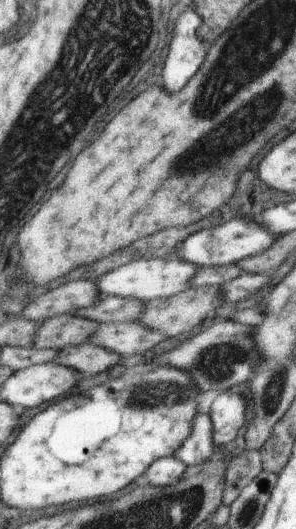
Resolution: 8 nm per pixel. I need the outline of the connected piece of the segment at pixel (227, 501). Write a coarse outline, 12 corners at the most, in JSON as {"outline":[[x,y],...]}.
{"outline":[[245,450],[225,470],[229,507],[262,471],[260,451]]}

